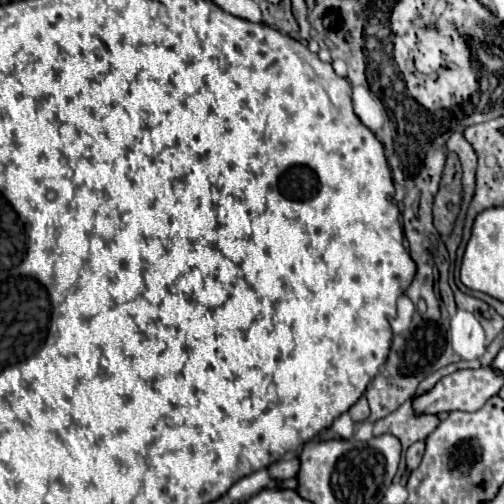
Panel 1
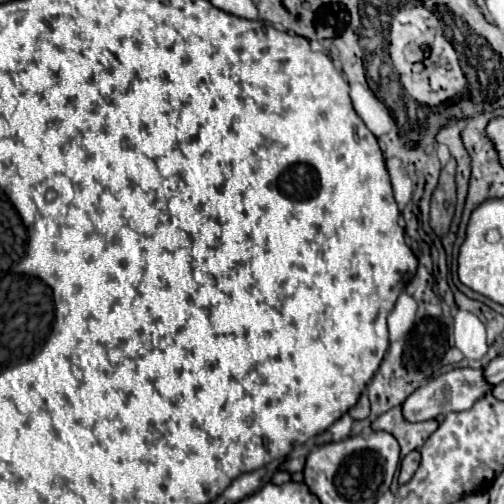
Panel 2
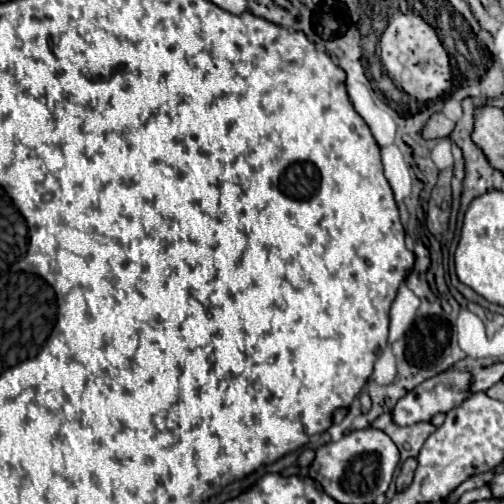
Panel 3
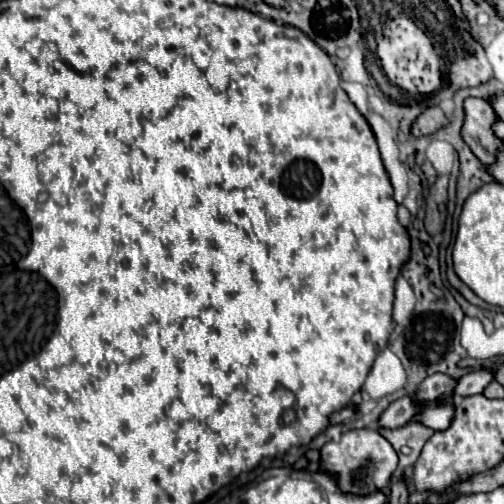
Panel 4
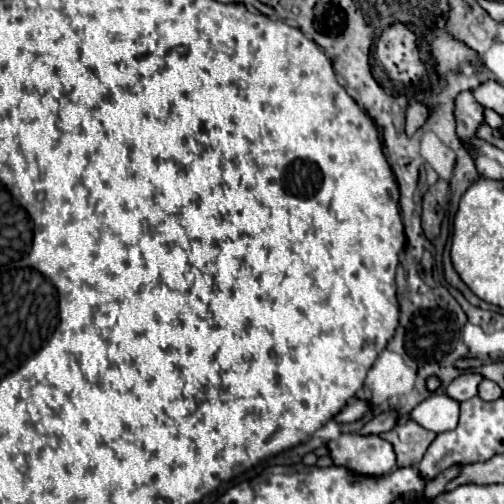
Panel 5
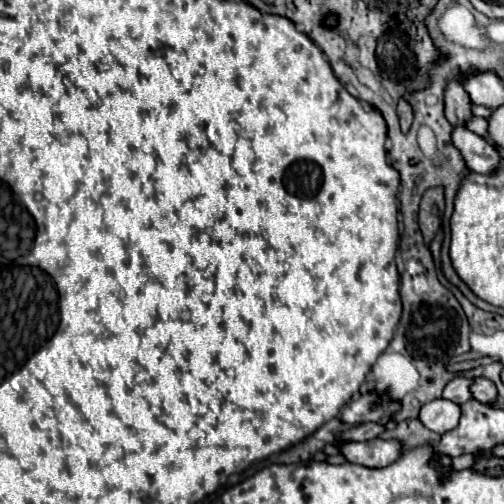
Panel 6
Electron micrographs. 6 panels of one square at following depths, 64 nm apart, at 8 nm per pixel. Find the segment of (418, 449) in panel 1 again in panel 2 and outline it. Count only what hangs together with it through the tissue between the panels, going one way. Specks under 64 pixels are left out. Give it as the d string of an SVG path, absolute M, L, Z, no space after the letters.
M412 450L410 454L404 456L402 468L400 468L400 484L408 482L408 480L414 476L418 464L420 464L420 450Z

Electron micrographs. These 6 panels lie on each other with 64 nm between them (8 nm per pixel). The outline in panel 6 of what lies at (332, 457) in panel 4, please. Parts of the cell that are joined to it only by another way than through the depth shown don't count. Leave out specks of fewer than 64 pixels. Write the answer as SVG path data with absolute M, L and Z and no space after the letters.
M374 438L368 442L334 442L342 456L352 462L366 468L386 468L394 464L400 458L400 444L396 440L382 440Z

